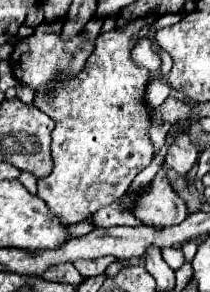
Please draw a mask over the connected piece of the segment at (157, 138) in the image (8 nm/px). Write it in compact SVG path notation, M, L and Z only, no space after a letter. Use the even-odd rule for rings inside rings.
M150 125L150 139L154 143L154 153L164 145L164 139L166 139L166 133L168 133L170 125L164 125L164 127L154 127Z

